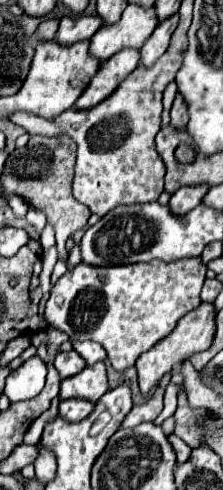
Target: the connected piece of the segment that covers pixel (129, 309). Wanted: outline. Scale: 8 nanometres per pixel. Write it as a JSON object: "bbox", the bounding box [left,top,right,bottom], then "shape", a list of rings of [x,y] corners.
{"bbox":[45,256,207,370],"shape":[[[201,256],[169,264],[153,260],[109,268],[93,268],[81,262],[51,288],[45,304],[45,320],[49,326],[69,334],[71,340],[99,342],[107,350],[113,368],[127,370],[139,354],[169,336],[181,316],[199,308],[205,274],[207,266]]]}

